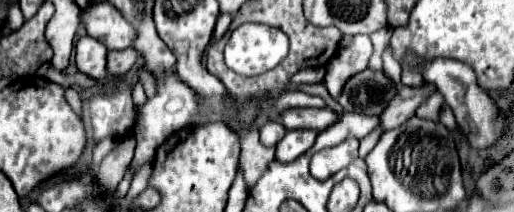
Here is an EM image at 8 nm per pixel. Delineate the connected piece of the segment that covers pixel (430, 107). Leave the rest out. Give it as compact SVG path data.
M434 93L426 103L422 103L422 107L418 107L416 111L416 117L420 119L432 119L432 121L438 121L438 113L440 113L440 107L442 107L444 99L440 93Z

